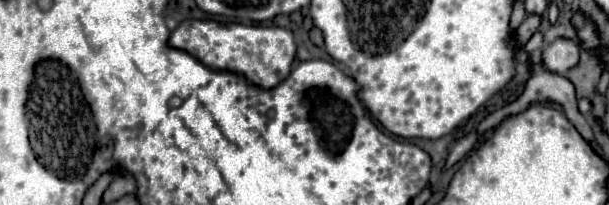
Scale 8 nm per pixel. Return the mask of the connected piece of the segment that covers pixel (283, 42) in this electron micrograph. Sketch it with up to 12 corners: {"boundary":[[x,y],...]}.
{"boundary":[[183,21],[169,45],[271,89],[297,45],[283,27]]}

